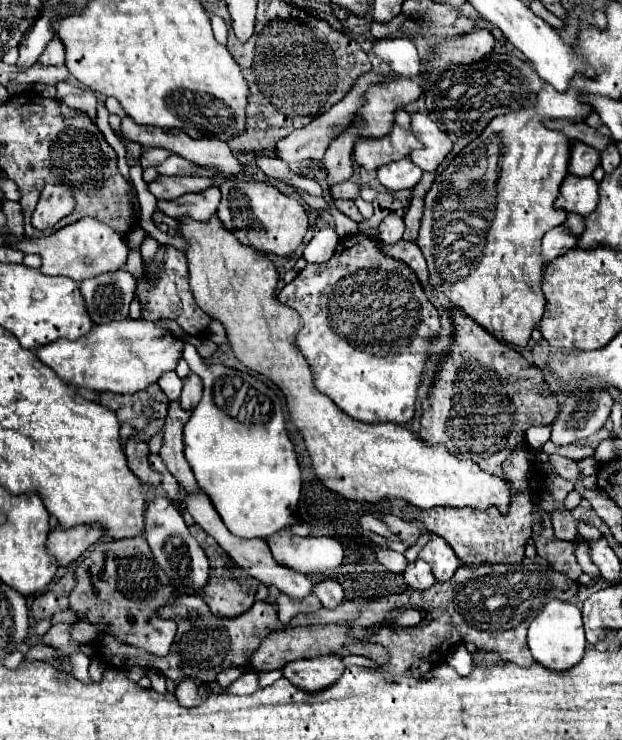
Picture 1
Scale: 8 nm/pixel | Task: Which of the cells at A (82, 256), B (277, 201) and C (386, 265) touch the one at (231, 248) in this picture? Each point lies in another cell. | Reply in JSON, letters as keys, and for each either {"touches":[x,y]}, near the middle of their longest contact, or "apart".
{"A":"apart","B":{"touches":[238,239]},"C":{"touches":[313,376]}}

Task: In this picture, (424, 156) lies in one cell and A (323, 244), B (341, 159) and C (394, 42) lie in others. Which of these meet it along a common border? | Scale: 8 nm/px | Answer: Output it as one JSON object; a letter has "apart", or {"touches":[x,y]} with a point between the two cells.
{"A":"apart","B":"apart","C":"apart"}

